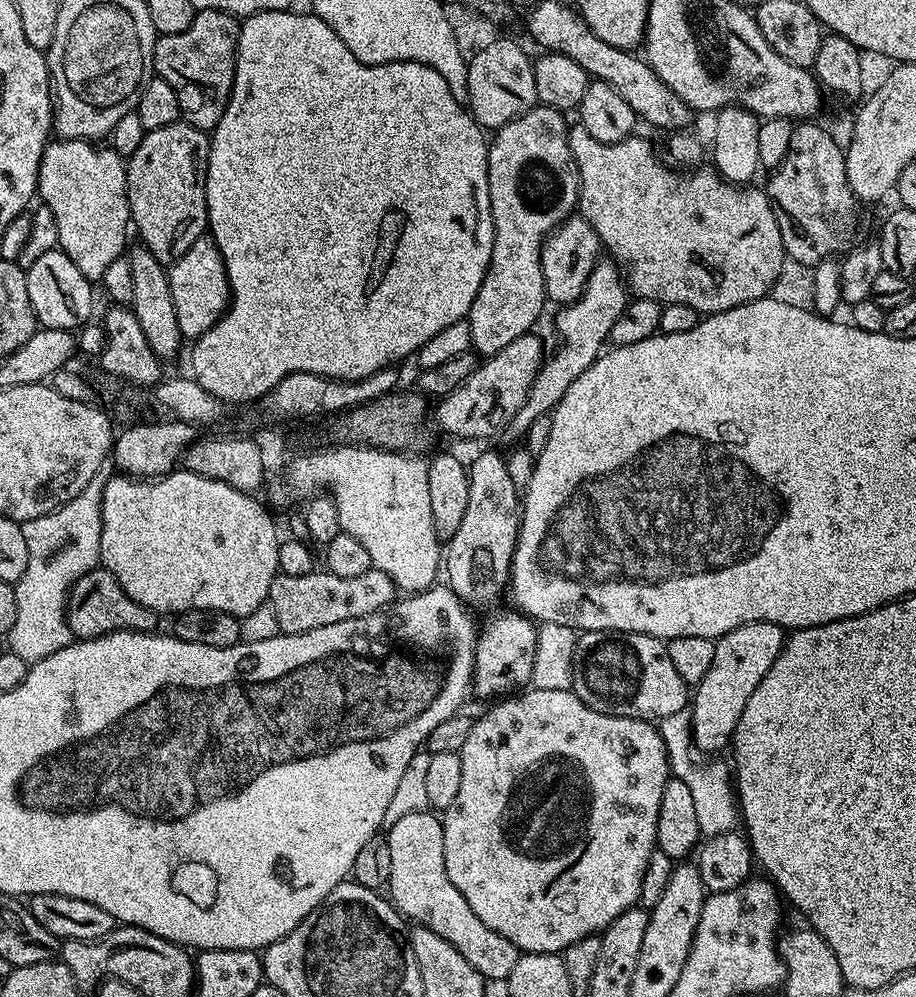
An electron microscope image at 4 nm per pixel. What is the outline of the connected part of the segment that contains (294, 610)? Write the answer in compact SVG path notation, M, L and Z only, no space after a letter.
M374 567L358 578L338 578L338 574L330 574L327 570L314 570L301 576L277 574L274 582L270 582L266 604L270 615L278 618L281 633L289 636L385 611L393 603L397 592L396 583Z

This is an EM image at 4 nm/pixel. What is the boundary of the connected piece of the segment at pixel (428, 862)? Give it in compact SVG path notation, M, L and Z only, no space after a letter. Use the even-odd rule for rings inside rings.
M432 810L406 814L406 818L398 818L398 822L390 825L386 835L390 846L390 878L386 892L396 911L413 925L429 928L434 930L434 934L438 934L438 938L446 938L446 942L450 942L450 946L454 946L454 950L458 950L458 954L462 954L462 958L466 958L466 962L470 962L470 966L474 966L474 970L478 970L485 981L507 981L510 970L514 970L514 962L518 962L522 953L514 946L514 942L502 938L502 934L497 934L495 930L490 930L490 926L486 926L486 922L482 922L482 918L478 918L478 914L470 910L466 898L458 894L458 886L450 882L450 874L446 874L444 825L441 817Z

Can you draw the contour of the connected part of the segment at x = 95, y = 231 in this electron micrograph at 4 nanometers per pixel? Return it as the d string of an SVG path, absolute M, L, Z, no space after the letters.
M49 139L44 147L42 162L36 179L39 199L54 214L58 226L58 248L82 270L87 280L103 281L110 262L121 259L129 247L132 211L128 205L128 169L125 157L119 156L111 146L97 146L86 140Z

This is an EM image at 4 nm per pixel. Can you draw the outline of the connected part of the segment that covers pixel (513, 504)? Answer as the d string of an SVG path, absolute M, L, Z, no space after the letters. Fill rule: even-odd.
M484 452L469 465L468 505L458 526L458 530L446 544L447 587L469 606L488 604L500 596L500 591L507 589L512 575L512 559L516 549L516 539L520 533L520 494L510 479L505 457L496 452Z

